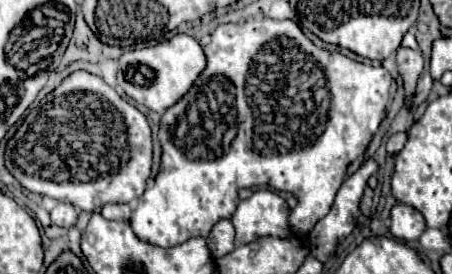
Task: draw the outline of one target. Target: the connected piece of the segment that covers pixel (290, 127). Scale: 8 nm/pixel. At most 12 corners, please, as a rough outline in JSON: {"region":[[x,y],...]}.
{"region":[[293,19],[217,25],[129,223],[173,247],[291,191],[329,213],[385,119],[379,63]]}

